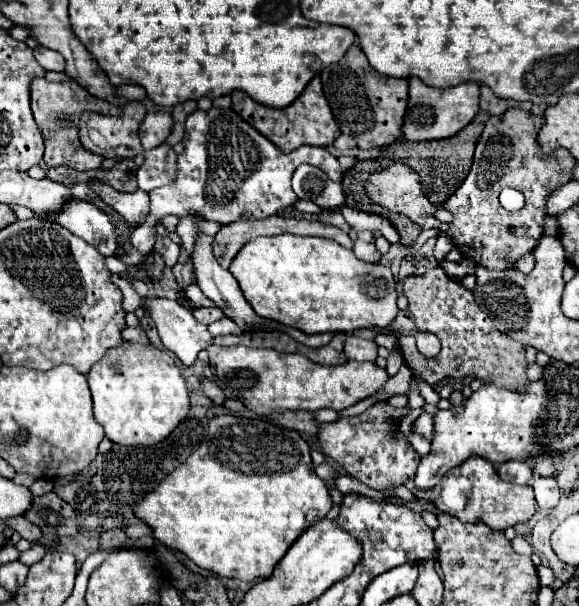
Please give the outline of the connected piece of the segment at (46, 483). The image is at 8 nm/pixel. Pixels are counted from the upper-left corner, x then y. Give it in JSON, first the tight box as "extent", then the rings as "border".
{"extent":[30,478,53,496],"border":[[[40,478],[34,482],[30,490],[34,496],[42,496],[53,489],[53,484],[50,479]]]}

